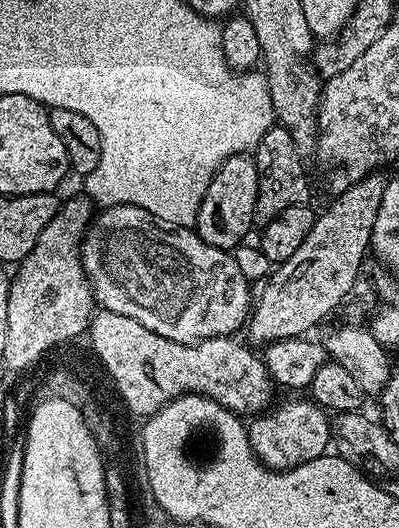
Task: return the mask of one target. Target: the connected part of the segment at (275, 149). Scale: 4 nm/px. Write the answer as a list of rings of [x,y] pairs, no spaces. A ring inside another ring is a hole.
[[[276,123],[269,131],[265,131],[265,135],[261,135],[261,143],[253,150],[253,156],[257,167],[256,222],[272,221],[281,215],[281,211],[289,211],[289,207],[305,205],[312,200],[307,169],[303,166],[304,154],[297,143],[293,143],[293,135],[283,125]]]

